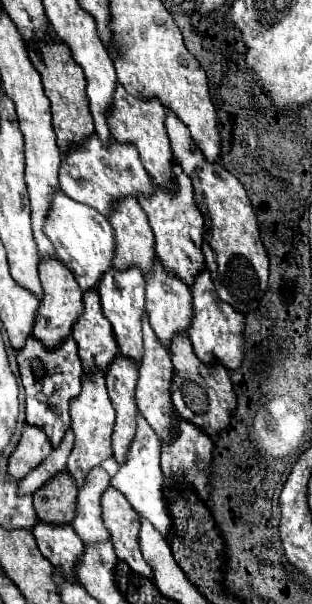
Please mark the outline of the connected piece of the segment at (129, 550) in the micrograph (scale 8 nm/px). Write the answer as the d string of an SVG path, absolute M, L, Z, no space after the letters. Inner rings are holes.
M107 487L107 491L103 493L101 507L103 507L103 521L111 535L117 557L123 559L135 573L153 579L151 567L145 563L139 551L141 523L137 511L127 503L121 491L115 491L113 487Z

